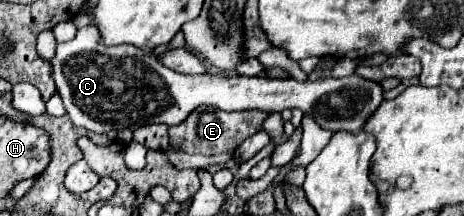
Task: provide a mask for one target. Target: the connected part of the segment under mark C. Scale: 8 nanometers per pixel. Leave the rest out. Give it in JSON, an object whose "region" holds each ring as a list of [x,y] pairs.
{"region":[[[85,26],[69,42],[57,44],[55,56],[49,60],[51,76],[57,92],[67,108],[73,124],[95,132],[107,134],[111,130],[137,130],[147,124],[181,124],[199,106],[213,106],[227,112],[235,110],[263,110],[281,112],[285,108],[299,108],[311,114],[325,130],[359,132],[369,116],[383,102],[383,90],[377,82],[365,80],[357,74],[345,78],[325,78],[317,82],[265,80],[265,76],[187,76],[165,68],[153,54],[133,46],[103,46],[97,44],[97,28]]]}

